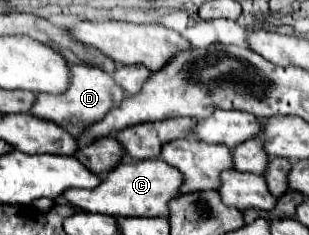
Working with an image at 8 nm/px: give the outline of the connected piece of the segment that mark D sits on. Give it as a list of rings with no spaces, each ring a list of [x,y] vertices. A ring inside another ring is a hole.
[[[70,63],[70,85],[68,91],[60,95],[48,95],[48,93],[36,93],[34,105],[30,107],[30,115],[54,121],[56,125],[68,129],[76,137],[86,125],[92,125],[94,121],[102,119],[114,105],[120,105],[124,93],[122,89],[114,83],[112,75],[98,67],[90,67],[84,63]]]

